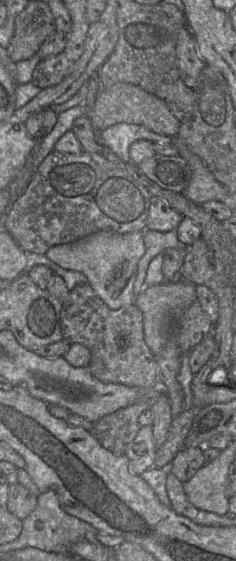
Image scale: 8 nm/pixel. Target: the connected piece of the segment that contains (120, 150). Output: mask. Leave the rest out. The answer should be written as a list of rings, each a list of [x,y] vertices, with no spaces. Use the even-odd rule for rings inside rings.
[[[117,123],[99,133],[99,142],[123,162],[131,162],[129,148],[137,140],[145,139],[158,144],[173,144],[173,137],[161,135],[150,129],[130,123]]]

